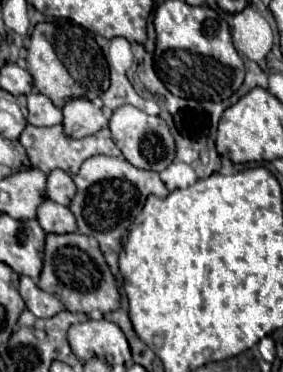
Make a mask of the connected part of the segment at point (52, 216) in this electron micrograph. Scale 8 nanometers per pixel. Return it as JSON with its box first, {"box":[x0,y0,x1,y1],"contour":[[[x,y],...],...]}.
{"box":[38,200,76,234],"contour":[[[44,200],[38,206],[38,222],[46,232],[54,232],[54,234],[76,232],[76,218],[70,212],[70,208],[56,204],[52,200]]]}

